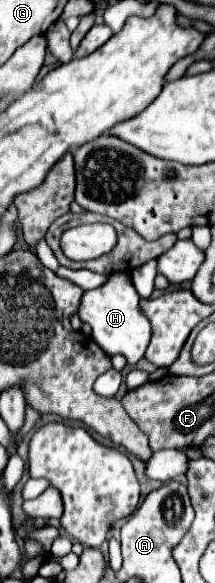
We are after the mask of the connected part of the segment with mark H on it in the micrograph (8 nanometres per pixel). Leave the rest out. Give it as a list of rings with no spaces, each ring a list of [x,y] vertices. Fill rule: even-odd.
[[[112,273],[108,275],[108,281],[104,285],[86,291],[78,307],[80,319],[92,327],[92,339],[102,347],[102,351],[106,351],[108,355],[122,353],[130,365],[138,363],[144,357],[150,341],[150,323],[142,315],[138,301],[140,295],[134,289],[130,273]]]

